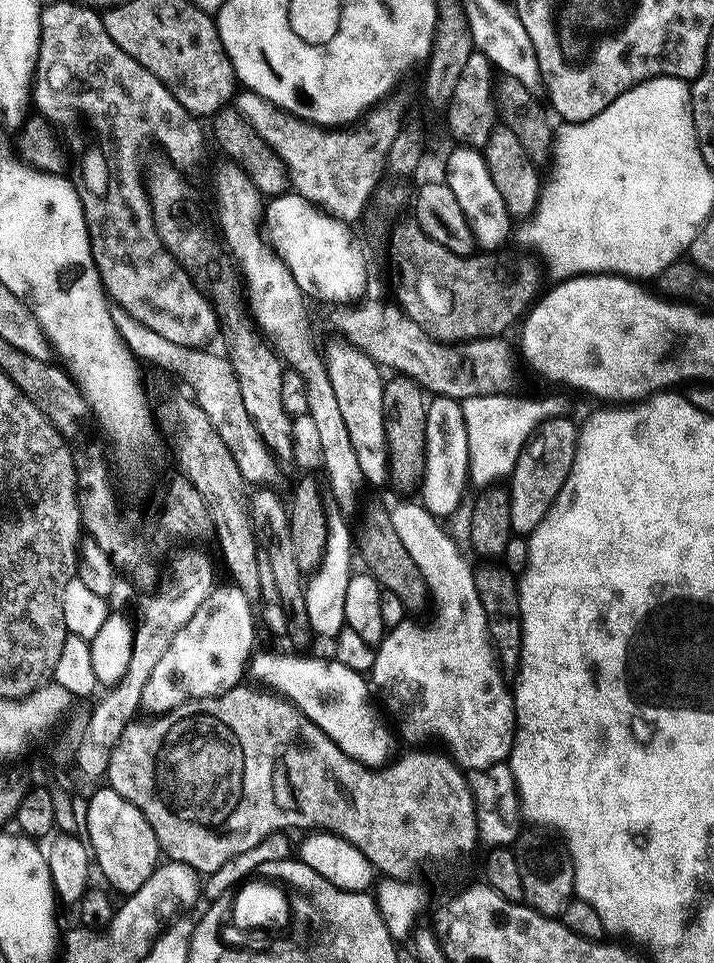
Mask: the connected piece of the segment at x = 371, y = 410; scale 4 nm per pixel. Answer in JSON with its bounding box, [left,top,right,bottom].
[326,342,390,485]

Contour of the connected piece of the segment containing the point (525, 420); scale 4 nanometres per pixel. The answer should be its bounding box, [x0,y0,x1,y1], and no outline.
[461,393,574,488]

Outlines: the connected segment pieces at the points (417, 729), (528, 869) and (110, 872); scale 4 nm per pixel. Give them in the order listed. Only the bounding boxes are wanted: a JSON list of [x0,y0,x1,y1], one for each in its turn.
[[370,500,516,770],[511,831,576,918],[82,786,162,894]]

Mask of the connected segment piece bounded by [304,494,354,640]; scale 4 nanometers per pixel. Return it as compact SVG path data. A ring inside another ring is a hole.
M332 494L324 498L324 508L327 514L325 553L320 565L307 579L304 592L311 633L332 640L345 627L346 589L354 575L354 567L352 568L352 534L347 515L338 506L336 497Z

